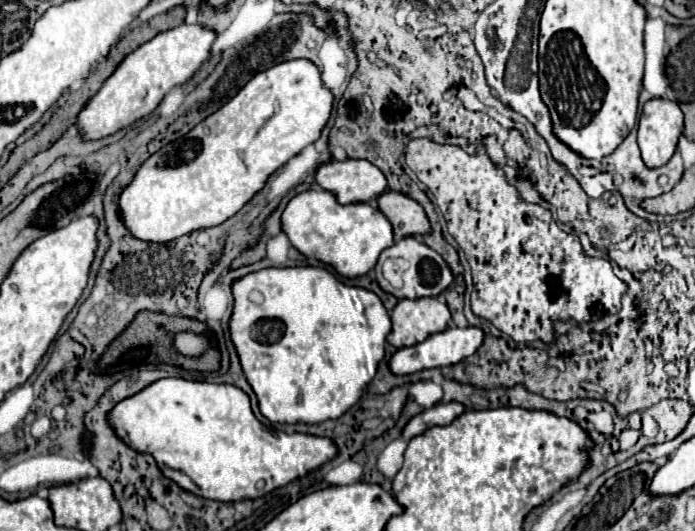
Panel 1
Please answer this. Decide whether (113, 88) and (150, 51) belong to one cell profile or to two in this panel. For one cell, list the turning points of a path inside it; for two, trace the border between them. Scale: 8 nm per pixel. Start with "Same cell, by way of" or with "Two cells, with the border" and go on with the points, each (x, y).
Same cell, by way of (129, 67)

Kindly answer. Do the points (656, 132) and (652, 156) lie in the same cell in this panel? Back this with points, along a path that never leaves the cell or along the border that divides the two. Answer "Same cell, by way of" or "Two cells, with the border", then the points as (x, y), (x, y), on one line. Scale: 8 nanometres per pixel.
Same cell, by way of (653, 145)

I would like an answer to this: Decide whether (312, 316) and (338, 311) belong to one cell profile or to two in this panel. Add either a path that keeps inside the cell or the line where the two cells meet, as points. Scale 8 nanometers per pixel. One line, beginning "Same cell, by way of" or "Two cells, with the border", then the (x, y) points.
Same cell, by way of (325, 311)

